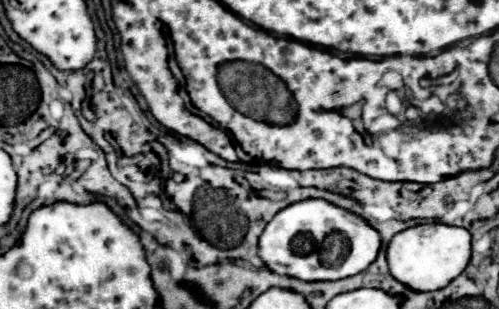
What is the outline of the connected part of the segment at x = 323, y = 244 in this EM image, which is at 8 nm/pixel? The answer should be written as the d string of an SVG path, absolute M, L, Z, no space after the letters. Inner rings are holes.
M302 200L280 210L264 228L258 256L276 274L300 280L340 280L364 272L378 256L380 234L360 216L326 200Z

